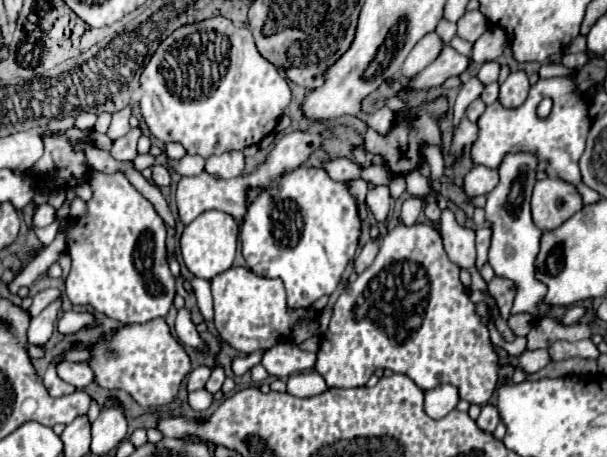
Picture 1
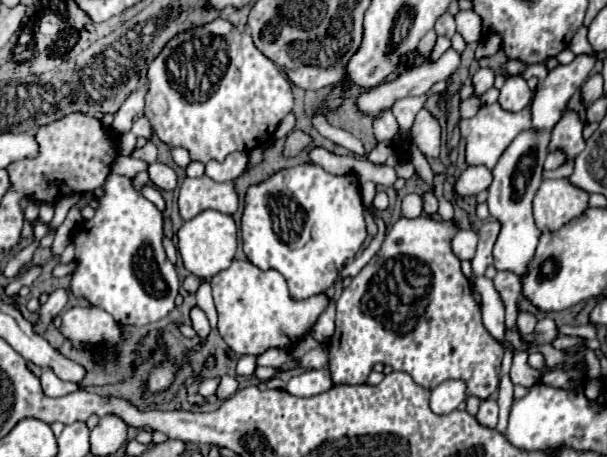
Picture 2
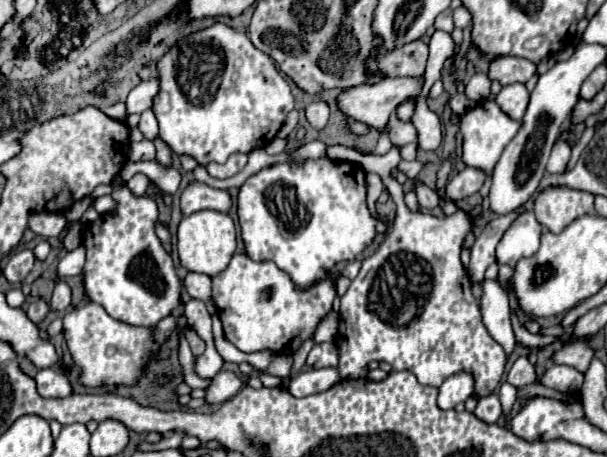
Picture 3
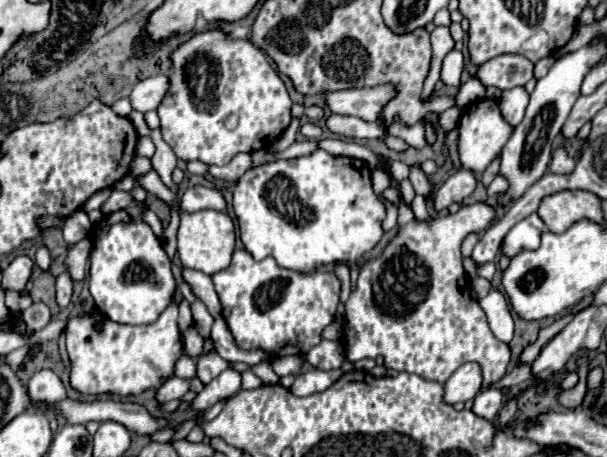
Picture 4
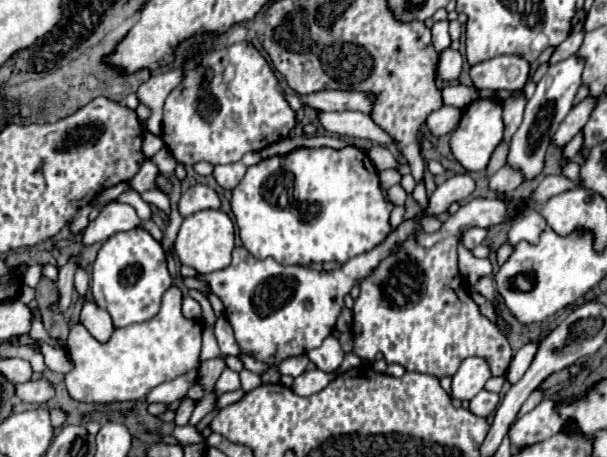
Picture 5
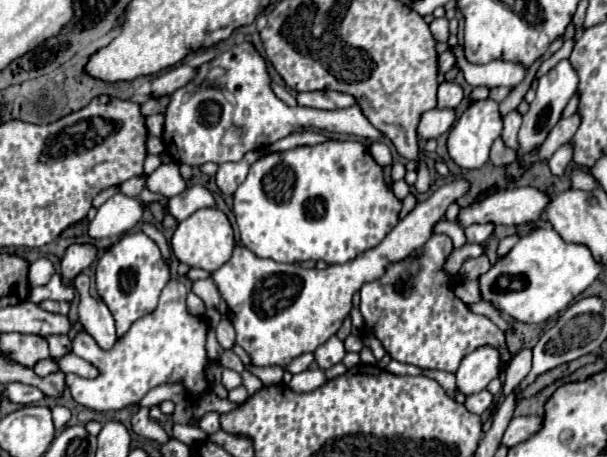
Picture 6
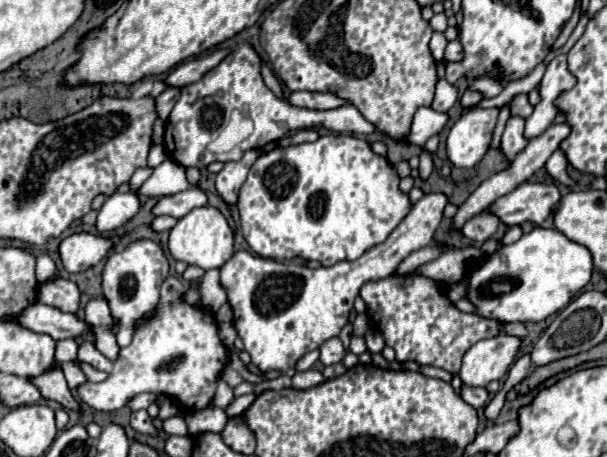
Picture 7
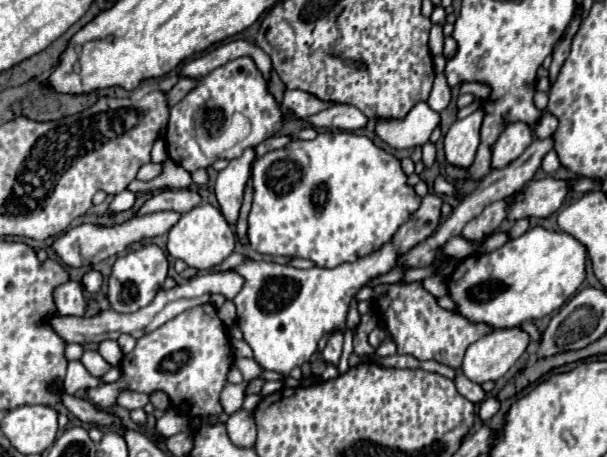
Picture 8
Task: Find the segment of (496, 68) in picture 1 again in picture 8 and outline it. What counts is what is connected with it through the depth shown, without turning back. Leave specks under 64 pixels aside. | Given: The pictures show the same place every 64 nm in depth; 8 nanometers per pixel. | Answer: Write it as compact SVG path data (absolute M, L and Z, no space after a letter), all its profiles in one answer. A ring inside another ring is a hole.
M436 74L434 84L432 84L432 92L428 96L428 106L432 110L436 110L436 112L442 112L448 106L450 96L452 94L450 94L450 86L446 82L446 76L444 74Z

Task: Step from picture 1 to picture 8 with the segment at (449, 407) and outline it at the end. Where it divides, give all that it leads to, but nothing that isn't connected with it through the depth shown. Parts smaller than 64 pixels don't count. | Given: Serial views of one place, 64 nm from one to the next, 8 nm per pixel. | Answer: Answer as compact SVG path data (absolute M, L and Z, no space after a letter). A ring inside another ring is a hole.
M504 328L486 334L468 346L462 372L476 384L502 378L526 352L530 336L520 328Z

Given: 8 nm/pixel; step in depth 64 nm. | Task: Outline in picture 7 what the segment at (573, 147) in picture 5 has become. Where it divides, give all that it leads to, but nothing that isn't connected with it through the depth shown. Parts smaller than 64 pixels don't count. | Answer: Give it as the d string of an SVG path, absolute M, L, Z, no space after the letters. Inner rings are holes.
M556 150L556 152L550 156L550 160L546 162L544 168L546 168L546 172L548 172L554 180L562 182L562 184L567 187L572 187L575 182L566 174L566 166L568 166L568 162L566 162L562 150Z

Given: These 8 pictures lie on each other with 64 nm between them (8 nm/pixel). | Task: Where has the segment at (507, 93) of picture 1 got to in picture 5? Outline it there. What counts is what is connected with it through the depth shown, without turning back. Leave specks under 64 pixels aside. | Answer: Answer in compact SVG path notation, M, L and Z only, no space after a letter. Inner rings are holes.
M524 94L520 96L510 96L502 102L504 108L504 142L512 140L512 134L518 130L520 122L522 122L522 114L524 114L524 106L526 106L526 98Z

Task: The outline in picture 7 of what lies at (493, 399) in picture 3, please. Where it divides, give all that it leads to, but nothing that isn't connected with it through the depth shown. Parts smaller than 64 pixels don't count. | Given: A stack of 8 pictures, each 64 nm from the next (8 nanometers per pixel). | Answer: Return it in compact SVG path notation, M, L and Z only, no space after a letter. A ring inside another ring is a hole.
M462 384L462 398L478 410L478 408L484 408L484 404L488 402L488 392L486 388L472 388L472 386Z

